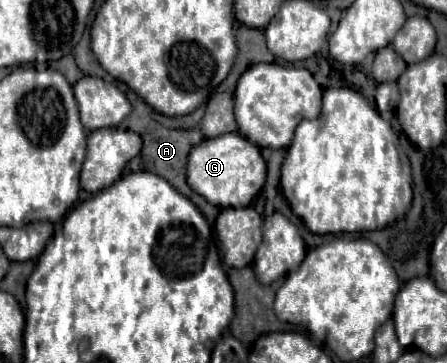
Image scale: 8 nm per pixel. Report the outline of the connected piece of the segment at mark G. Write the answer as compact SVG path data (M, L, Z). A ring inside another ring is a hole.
M237 132L207 138L189 152L187 160L187 182L207 202L221 208L245 208L262 190L267 174L267 164L255 144Z

